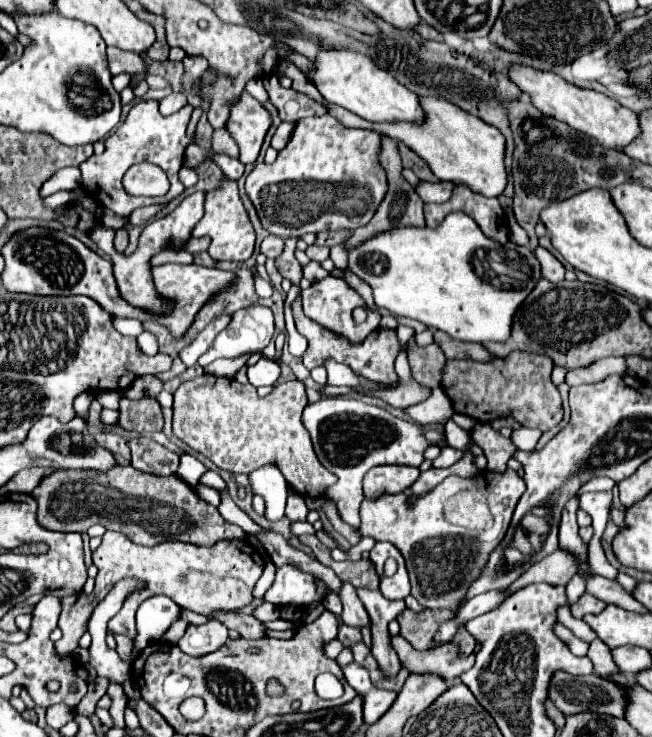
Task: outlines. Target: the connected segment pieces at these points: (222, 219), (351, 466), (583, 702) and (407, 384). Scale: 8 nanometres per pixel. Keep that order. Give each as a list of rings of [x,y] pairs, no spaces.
[[[223,178],[215,190],[205,194],[205,216],[195,226],[193,236],[211,236],[209,254],[213,260],[245,262],[251,258],[253,244],[255,244],[255,232],[253,232],[253,226],[249,222],[249,216],[247,216],[243,204],[239,200],[235,180]]]
[[[321,398],[315,404],[307,404],[303,410],[303,424],[311,434],[313,448],[321,464],[337,476],[337,482],[325,492],[329,500],[337,504],[343,522],[359,528],[359,506],[363,502],[363,476],[381,464],[419,466],[423,462],[423,450],[429,442],[423,436],[423,428],[391,416],[387,410],[365,404],[355,398]]]
[[[557,672],[551,680],[549,698],[565,716],[599,712],[623,718],[627,704],[625,692],[617,684],[595,674],[571,676],[567,672]]]
[[[400,349],[395,361],[395,371],[401,380],[398,387],[391,390],[359,387],[355,390],[360,394],[379,398],[396,408],[405,408],[414,405],[423,400],[423,395],[429,395],[428,393],[431,393],[431,390],[413,379],[407,355],[402,349]]]

